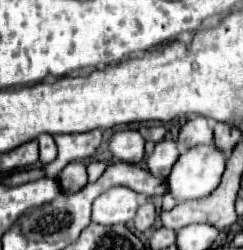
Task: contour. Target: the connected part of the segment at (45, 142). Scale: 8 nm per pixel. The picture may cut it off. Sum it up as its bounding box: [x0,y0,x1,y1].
[38,135,56,165]

